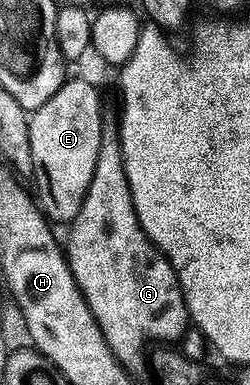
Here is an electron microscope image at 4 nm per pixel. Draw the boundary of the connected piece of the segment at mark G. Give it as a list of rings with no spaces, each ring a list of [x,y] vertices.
[[[116,122],[101,124],[101,144],[98,160],[95,161],[94,176],[90,187],[83,197],[82,207],[74,217],[69,230],[67,258],[69,268],[77,282],[77,288],[83,293],[103,337],[109,343],[114,355],[124,357],[133,355],[149,339],[177,339],[187,327],[185,298],[177,280],[177,274],[168,259],[158,251],[157,246],[145,236],[145,231],[137,219],[133,198],[129,193],[125,166],[121,161],[121,143],[119,127]]]

